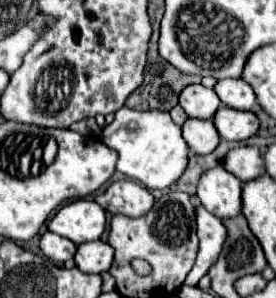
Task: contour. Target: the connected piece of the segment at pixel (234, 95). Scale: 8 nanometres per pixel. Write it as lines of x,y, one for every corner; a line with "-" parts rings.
242,78
220,80
214,86
214,92
218,94
218,98
222,100
224,106
230,106
230,108
236,108
236,110
252,110
252,106
256,104
254,90

